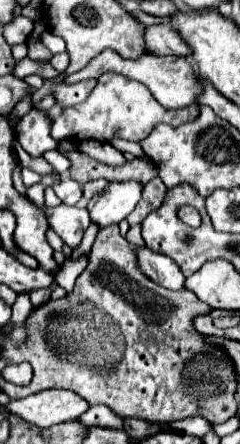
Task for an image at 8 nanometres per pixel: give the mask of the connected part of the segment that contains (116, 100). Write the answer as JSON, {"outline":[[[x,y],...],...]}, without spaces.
{"outline":[[[109,72],[109,74],[103,74],[97,78],[97,86],[85,102],[81,102],[75,108],[63,110],[61,116],[55,118],[51,136],[55,140],[75,140],[75,142],[79,142],[79,140],[111,142],[113,138],[141,142],[143,138],[147,138],[147,134],[151,134],[151,130],[157,124],[165,122],[171,126],[179,126],[179,124],[195,120],[197,114],[199,114],[197,104],[179,108],[179,110],[165,110],[153,98],[153,94],[147,90],[147,86],[143,86],[141,82],[135,82],[135,80],[127,80],[125,76]]]}

